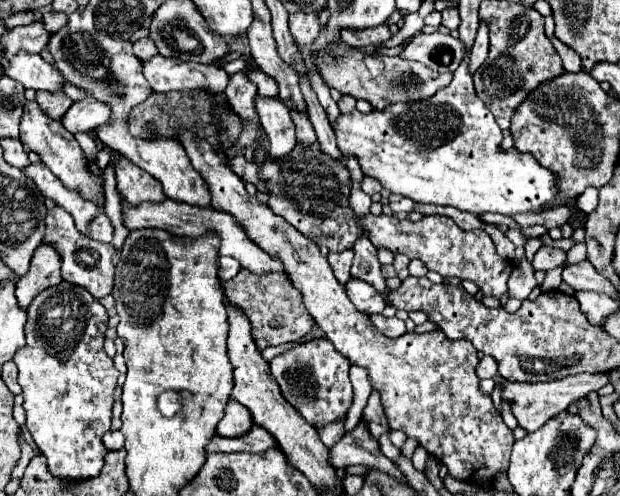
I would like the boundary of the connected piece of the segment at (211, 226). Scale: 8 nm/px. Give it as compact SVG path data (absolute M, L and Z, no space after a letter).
M164 200L162 204L142 204L142 206L130 206L128 202L124 202L122 204L122 220L128 230L162 228L162 230L166 230L174 236L182 236L182 238L202 238L202 236L214 232L220 238L220 248L218 248L220 256L236 258L242 268L246 268L252 274L258 274L258 276L270 274L270 272L278 272L278 274L286 276L282 260L278 256L268 254L254 240L250 240L246 230L228 212L218 212L214 208L194 208L190 204L178 204L174 200Z

